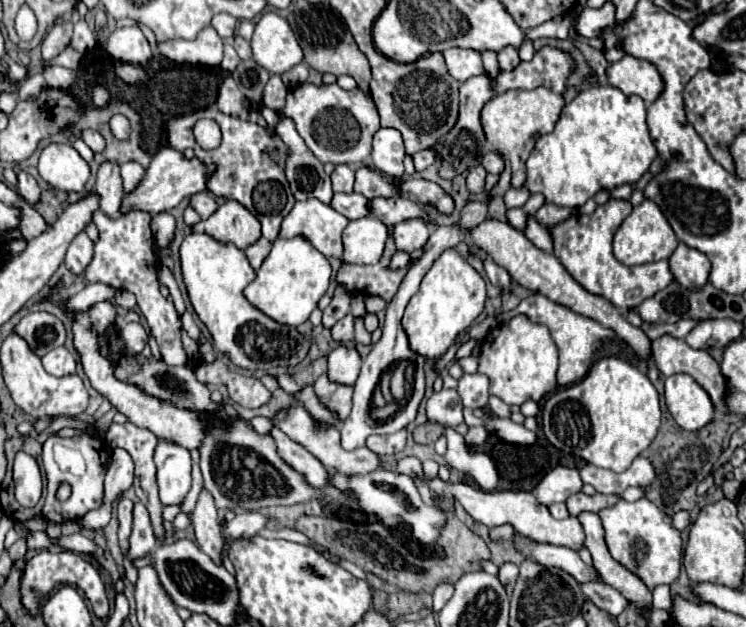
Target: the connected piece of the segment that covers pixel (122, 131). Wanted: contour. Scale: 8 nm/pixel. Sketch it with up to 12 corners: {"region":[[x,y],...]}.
{"region":[[123,114],[111,116],[109,128],[117,140],[127,142],[131,124]]}

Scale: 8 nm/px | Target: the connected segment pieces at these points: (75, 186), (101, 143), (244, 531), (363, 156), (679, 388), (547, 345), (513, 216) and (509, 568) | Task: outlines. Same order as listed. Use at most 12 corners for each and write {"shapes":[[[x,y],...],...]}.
{"shapes":[[[45,146],[37,170],[63,192],[83,192],[89,164],[73,146]],[[99,132],[81,134],[93,152],[105,150],[105,138]],[[239,512],[227,522],[225,538],[259,534],[269,518],[261,512]],[[303,82],[291,118],[325,164],[371,156],[379,114],[359,88]],[[687,374],[665,380],[665,402],[683,430],[717,416],[709,394]],[[525,314],[495,326],[479,372],[505,404],[557,388],[557,346]],[[521,208],[507,210],[509,224],[525,232],[527,212]],[[515,564],[499,568],[499,582],[503,582],[507,594],[517,582],[519,568]]]}

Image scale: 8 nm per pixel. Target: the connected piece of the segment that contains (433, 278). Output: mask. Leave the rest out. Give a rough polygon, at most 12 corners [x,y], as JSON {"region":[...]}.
{"region":[[445,250],[409,300],[411,350],[439,358],[483,312],[485,282]]}

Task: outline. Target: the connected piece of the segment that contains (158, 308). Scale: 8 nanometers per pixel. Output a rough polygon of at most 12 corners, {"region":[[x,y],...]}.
{"region":[[93,214],[85,276],[137,296],[163,360],[185,364],[183,322],[159,292],[151,214]]}

